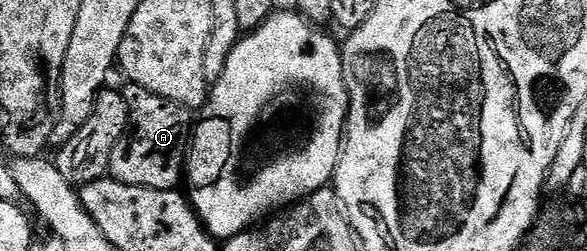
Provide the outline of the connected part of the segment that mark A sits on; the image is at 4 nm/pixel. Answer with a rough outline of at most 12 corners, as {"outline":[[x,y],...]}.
{"outline":[[126,82],[129,124],[111,153],[119,183],[171,191],[190,112]]}

